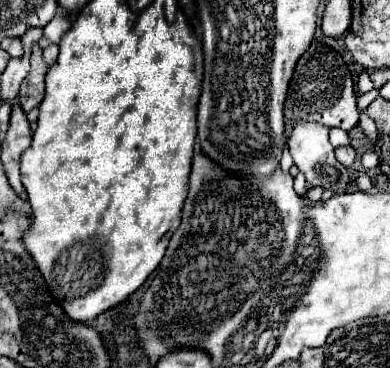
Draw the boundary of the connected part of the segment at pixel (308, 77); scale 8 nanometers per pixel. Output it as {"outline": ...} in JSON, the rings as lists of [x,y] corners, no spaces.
{"outline":[[[313,40],[311,46],[303,52],[303,56],[299,58],[293,78],[289,82],[289,90],[287,90],[287,100],[285,100],[285,140],[289,138],[295,122],[319,122],[327,128],[343,128],[343,130],[351,130],[357,126],[359,122],[359,110],[355,104],[355,92],[353,92],[353,78],[349,74],[349,68],[345,64],[345,60],[341,58],[341,54],[329,46],[323,46],[321,42]]]}

